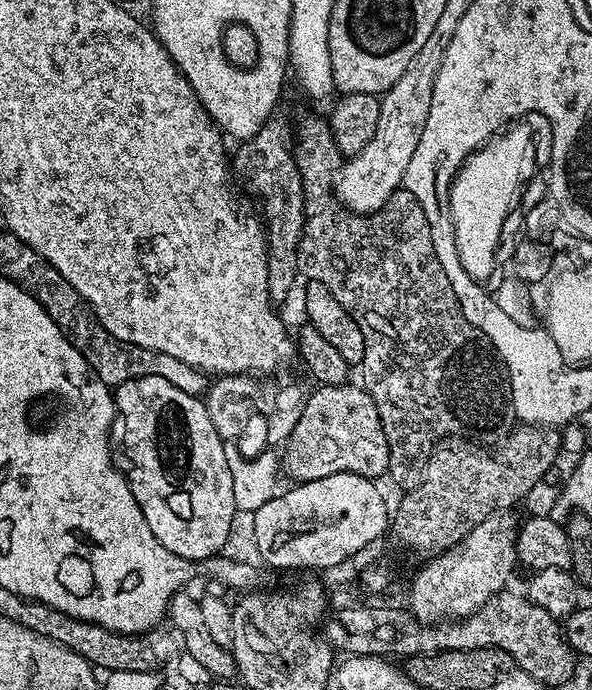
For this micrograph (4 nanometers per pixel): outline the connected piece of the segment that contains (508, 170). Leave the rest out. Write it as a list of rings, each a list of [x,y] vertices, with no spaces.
[[[518,128],[510,132],[500,142],[486,142],[486,150],[478,150],[478,158],[472,164],[460,164],[454,168],[456,172],[448,178],[445,191],[445,211],[448,211],[449,227],[452,227],[452,243],[456,252],[457,263],[461,271],[471,282],[490,282],[490,268],[504,268],[504,252],[508,248],[508,230],[516,228],[522,232],[524,206],[518,198],[518,172],[522,174],[530,164],[530,136],[526,128]]]

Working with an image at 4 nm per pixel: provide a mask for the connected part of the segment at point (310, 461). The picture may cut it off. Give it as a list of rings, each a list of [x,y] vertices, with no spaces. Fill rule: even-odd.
[[[349,382],[338,386],[320,386],[315,389],[317,392],[312,397],[309,395],[305,399],[298,422],[282,448],[282,468],[285,473],[288,471],[289,481],[317,480],[339,472],[369,478],[377,478],[376,476],[380,475],[383,477],[387,473],[388,443],[382,430],[382,422],[378,418],[378,410],[370,398],[368,389],[359,383],[356,384]]]

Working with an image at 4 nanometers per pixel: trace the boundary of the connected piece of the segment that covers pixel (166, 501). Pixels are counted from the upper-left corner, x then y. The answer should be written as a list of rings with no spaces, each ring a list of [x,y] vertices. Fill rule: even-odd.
[[[139,376],[133,380],[127,380],[121,384],[115,385],[114,399],[116,401],[116,410],[118,413],[119,423],[124,423],[124,452],[128,455],[128,464],[132,469],[127,469],[128,485],[134,494],[134,498],[138,502],[138,506],[142,510],[142,518],[146,518],[146,526],[150,526],[150,530],[154,534],[154,538],[158,538],[158,542],[162,542],[162,546],[166,546],[166,550],[170,550],[174,554],[180,555],[184,559],[195,562],[205,562],[212,557],[219,557],[229,537],[230,522],[233,521],[236,512],[233,479],[230,476],[228,458],[228,448],[226,441],[218,434],[218,430],[214,430],[214,422],[212,421],[212,412],[203,403],[205,402],[199,396],[191,396],[186,394],[186,390],[178,390],[178,386],[170,386],[170,382],[166,382],[166,378],[161,376]]]

